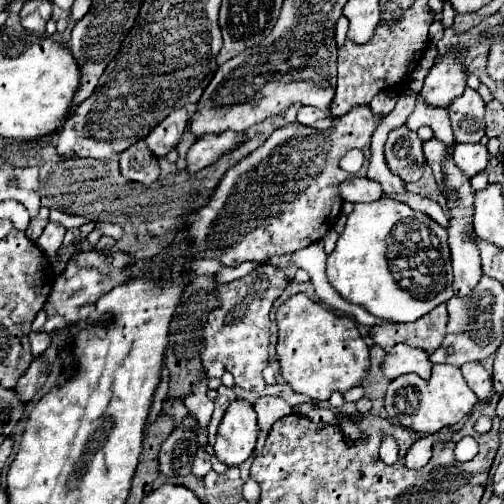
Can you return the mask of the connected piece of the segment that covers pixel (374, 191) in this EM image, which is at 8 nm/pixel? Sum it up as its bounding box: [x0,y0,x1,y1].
[340,178,382,202]

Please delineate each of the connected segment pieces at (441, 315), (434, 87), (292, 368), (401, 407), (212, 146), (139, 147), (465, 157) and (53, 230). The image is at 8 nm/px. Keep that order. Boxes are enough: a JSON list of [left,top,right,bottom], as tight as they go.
[[370,304,448,354],[420,52,466,108],[274,292,370,400],[384,364,478,434],[186,130,244,172],[120,140,160,184],[452,144,490,178],[36,222,66,258]]

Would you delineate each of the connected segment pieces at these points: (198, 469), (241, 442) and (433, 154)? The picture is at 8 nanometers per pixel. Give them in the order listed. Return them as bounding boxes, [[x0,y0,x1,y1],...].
[[192,448,212,478],[214,400,258,466],[424,138,456,200]]

